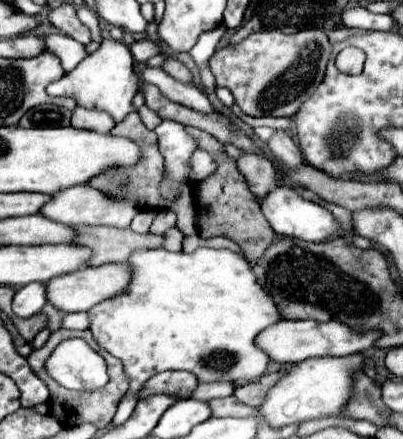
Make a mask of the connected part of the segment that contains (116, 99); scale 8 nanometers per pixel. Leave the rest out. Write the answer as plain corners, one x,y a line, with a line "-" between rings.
103,40
99,50
89,54
73,72
67,72
61,80
47,86
49,96
73,96
79,106
105,110
115,122
121,122
129,112
135,110
133,96
139,90
139,76
133,70
133,56
123,42

